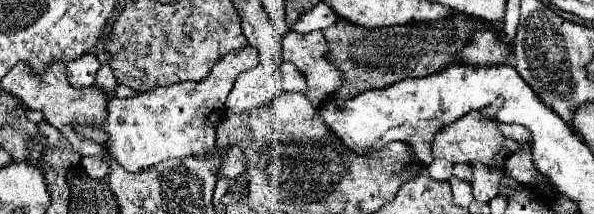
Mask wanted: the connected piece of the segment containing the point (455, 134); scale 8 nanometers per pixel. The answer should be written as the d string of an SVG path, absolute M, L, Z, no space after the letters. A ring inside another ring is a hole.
M471 112L471 116L463 116L463 120L455 120L455 124L449 124L447 128L443 128L443 132L439 132L439 136L435 136L433 156L435 158L445 158L453 164L457 164L457 162L463 162L463 164L475 164L475 162L493 164L491 160L495 158L495 154L499 150L509 156L509 154L519 152L521 148L523 146L519 142L509 140L501 134L495 120L483 118L479 112Z

